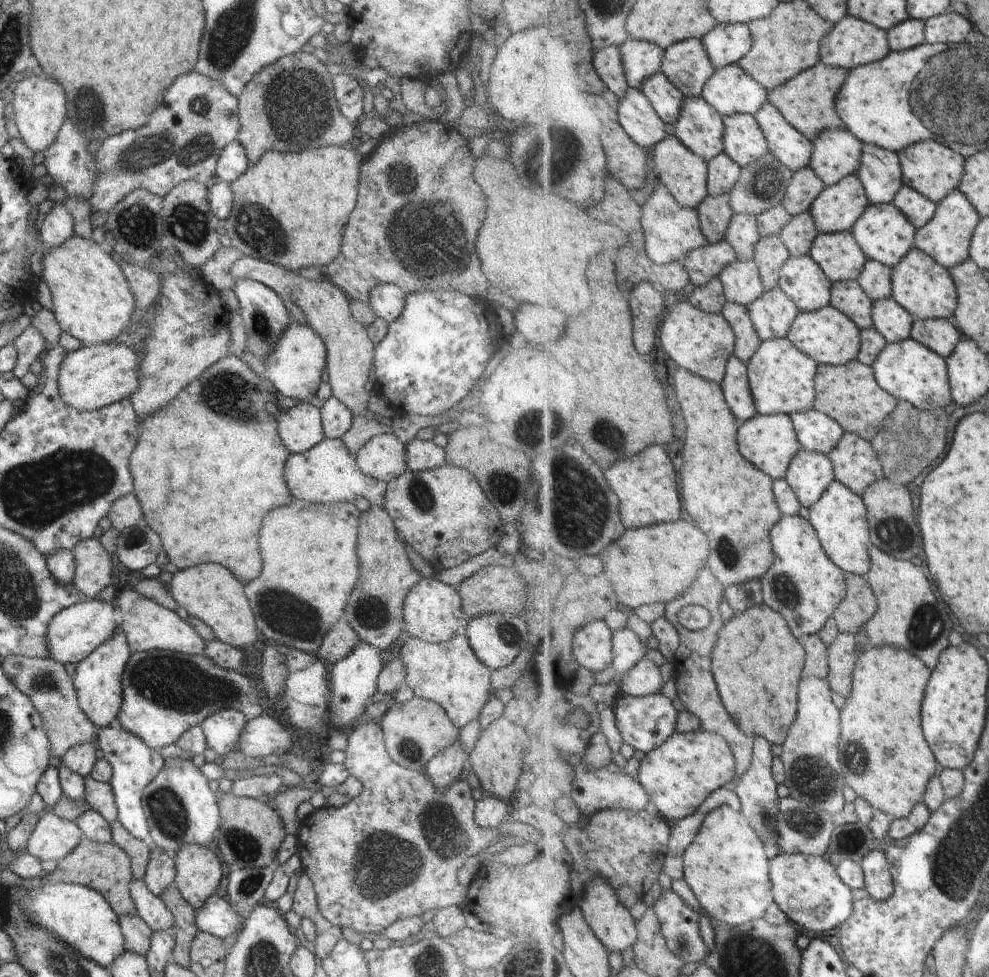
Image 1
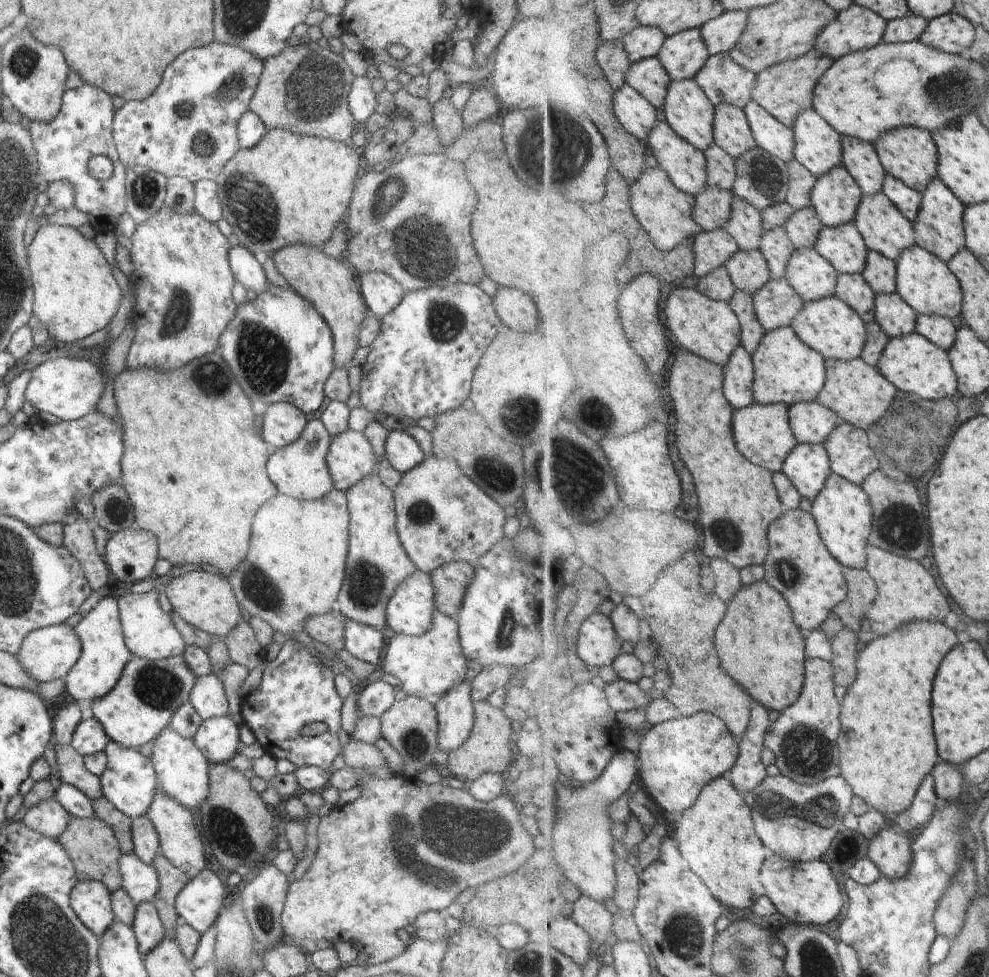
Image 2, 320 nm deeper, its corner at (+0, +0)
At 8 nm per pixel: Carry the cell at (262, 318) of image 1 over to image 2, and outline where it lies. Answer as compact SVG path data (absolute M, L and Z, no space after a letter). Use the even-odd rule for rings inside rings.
M231 246L227 256L235 280L248 289L250 295L262 294L269 289L270 282L260 261L246 247Z

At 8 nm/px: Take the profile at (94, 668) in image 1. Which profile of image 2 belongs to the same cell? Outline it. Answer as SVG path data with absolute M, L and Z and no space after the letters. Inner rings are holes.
M106 591L96 606L84 613L73 629L79 636L81 653L64 678L65 695L77 703L100 699L114 688L126 663L134 656L125 645L117 600L112 597L112 593Z

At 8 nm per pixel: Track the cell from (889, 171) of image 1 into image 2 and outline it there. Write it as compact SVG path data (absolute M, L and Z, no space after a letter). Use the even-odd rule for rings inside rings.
M846 135L843 145L843 164L859 181L864 194L878 195L884 191L888 172L875 143Z

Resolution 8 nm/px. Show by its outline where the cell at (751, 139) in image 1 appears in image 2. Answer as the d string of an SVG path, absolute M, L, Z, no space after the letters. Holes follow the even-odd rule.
M722 103L715 116L715 139L736 159L759 146L745 109Z

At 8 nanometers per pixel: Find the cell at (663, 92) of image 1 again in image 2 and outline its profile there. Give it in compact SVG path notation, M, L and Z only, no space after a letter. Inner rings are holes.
M650 57L633 63L628 83L644 93L657 108L666 108L669 88L674 81L660 57Z

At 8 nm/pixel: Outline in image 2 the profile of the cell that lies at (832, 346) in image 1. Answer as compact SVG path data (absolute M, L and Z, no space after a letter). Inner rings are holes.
M837 294L809 302L792 326L800 338L828 359L851 361L863 356L868 340L867 321Z

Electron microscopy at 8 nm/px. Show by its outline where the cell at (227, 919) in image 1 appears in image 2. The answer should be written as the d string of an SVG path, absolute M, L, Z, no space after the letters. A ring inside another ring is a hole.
M204 869L191 878L175 898L175 909L183 922L201 935L219 918L226 904L225 884L214 871Z

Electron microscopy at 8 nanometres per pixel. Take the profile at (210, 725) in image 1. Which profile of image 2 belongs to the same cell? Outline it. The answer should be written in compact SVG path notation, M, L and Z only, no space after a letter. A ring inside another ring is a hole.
M212 674L200 675L195 680L188 702L202 720L223 717L229 711L224 685L220 678Z

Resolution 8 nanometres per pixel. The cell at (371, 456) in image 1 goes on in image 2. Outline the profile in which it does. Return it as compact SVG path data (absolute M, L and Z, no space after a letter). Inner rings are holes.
M348 429L332 437L326 464L333 488L347 491L365 476L378 474L378 462L368 436Z

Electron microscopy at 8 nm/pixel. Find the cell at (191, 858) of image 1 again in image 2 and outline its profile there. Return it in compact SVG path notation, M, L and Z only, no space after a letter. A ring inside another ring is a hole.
M157 788L145 815L148 820L152 821L159 834L161 852L174 866L186 871L190 879L198 876L202 870L206 869L204 846L202 846L198 830L194 826L194 816L188 809L171 799L171 796L162 789Z

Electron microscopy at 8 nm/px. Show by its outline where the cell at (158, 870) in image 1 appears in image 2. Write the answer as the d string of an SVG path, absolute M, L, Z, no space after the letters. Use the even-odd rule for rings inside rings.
M146 815L132 819L132 842L136 856L151 865L155 856L161 852L159 834Z

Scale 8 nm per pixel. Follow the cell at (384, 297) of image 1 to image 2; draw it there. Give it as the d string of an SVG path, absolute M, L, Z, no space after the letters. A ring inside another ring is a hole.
M383 272L360 273L358 281L360 281L360 292L369 313L379 319L398 306L406 294L399 282Z

